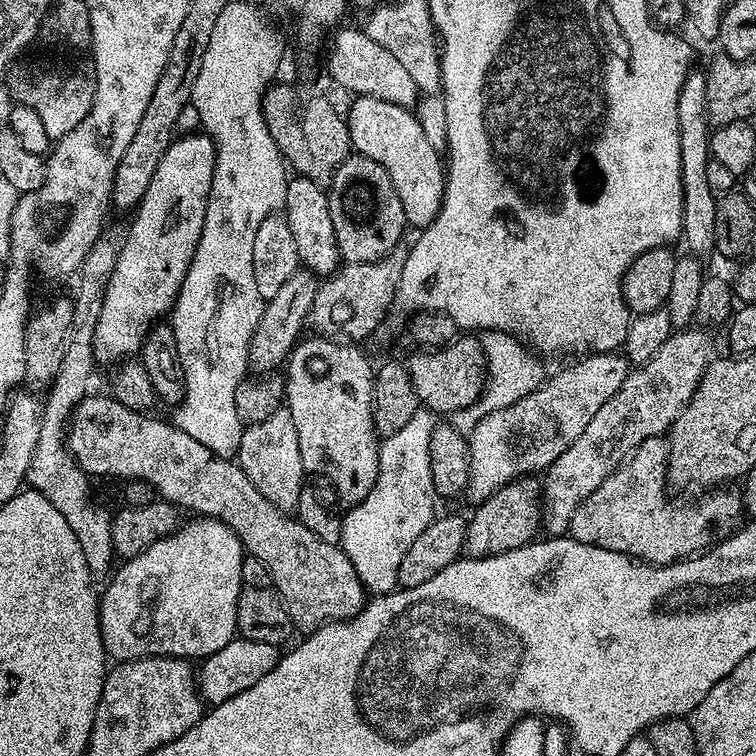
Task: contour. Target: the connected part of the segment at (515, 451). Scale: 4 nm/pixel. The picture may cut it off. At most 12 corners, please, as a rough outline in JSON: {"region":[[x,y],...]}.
{"region":[[597,352],[471,425],[466,496],[543,473],[618,394]]}

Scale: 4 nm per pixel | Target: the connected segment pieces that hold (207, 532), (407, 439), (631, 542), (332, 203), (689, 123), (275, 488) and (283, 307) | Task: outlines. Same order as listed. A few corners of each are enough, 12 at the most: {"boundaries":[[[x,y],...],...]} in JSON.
{"boundaries":[[[192,518],[111,573],[113,661],[237,639],[246,553]],[[430,434],[383,437],[378,478],[343,513],[340,544],[369,593],[402,557],[437,515]],[[651,436],[577,506],[573,540],[675,564],[741,527],[741,493],[668,500]],[[347,156],[326,191],[344,264],[389,256],[406,229],[390,174]],[[706,75],[678,94],[682,226],[687,251],[716,252],[718,197],[706,183]],[[287,407],[241,431],[238,463],[283,512],[306,487]],[[298,270],[266,301],[248,347],[253,373],[292,355],[318,287]]]}

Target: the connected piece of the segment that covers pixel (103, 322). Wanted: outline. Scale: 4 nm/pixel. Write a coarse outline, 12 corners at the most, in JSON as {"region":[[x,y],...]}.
{"region":[[173,139],[105,286],[93,354],[135,357],[204,229],[216,143]]}

